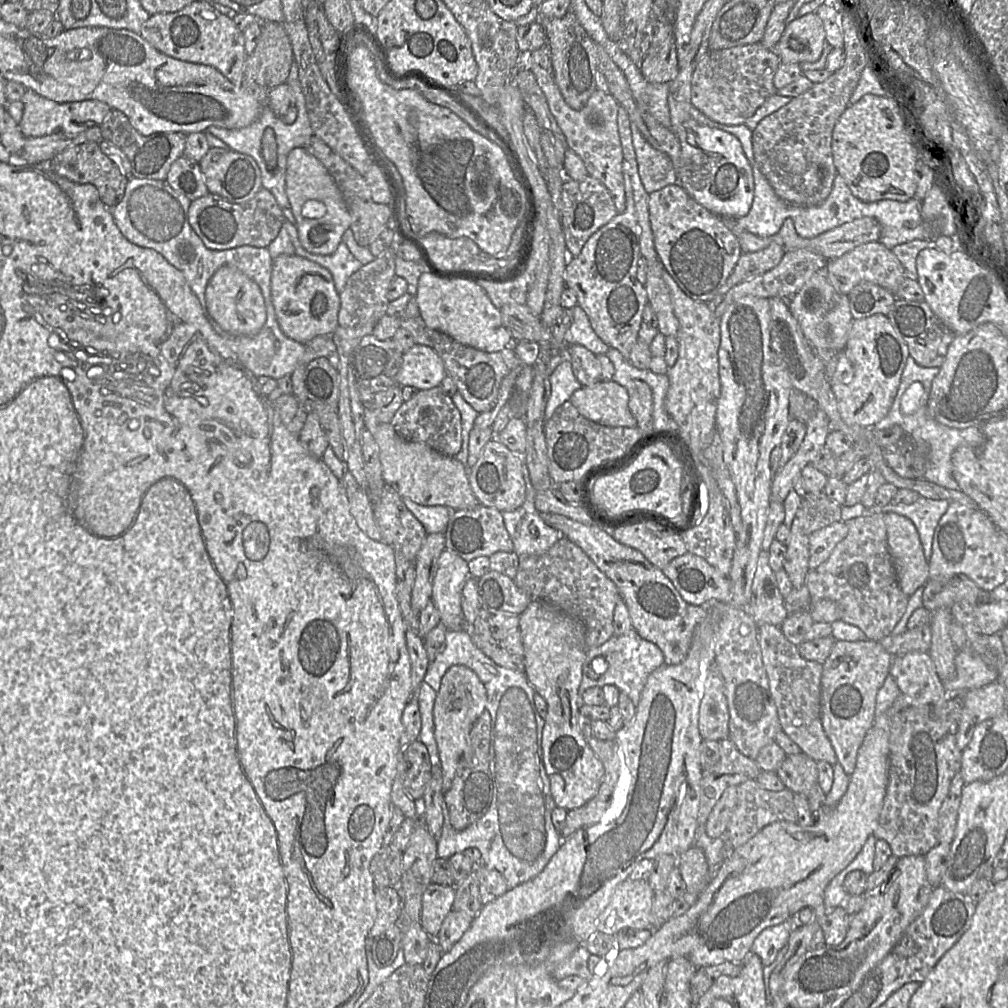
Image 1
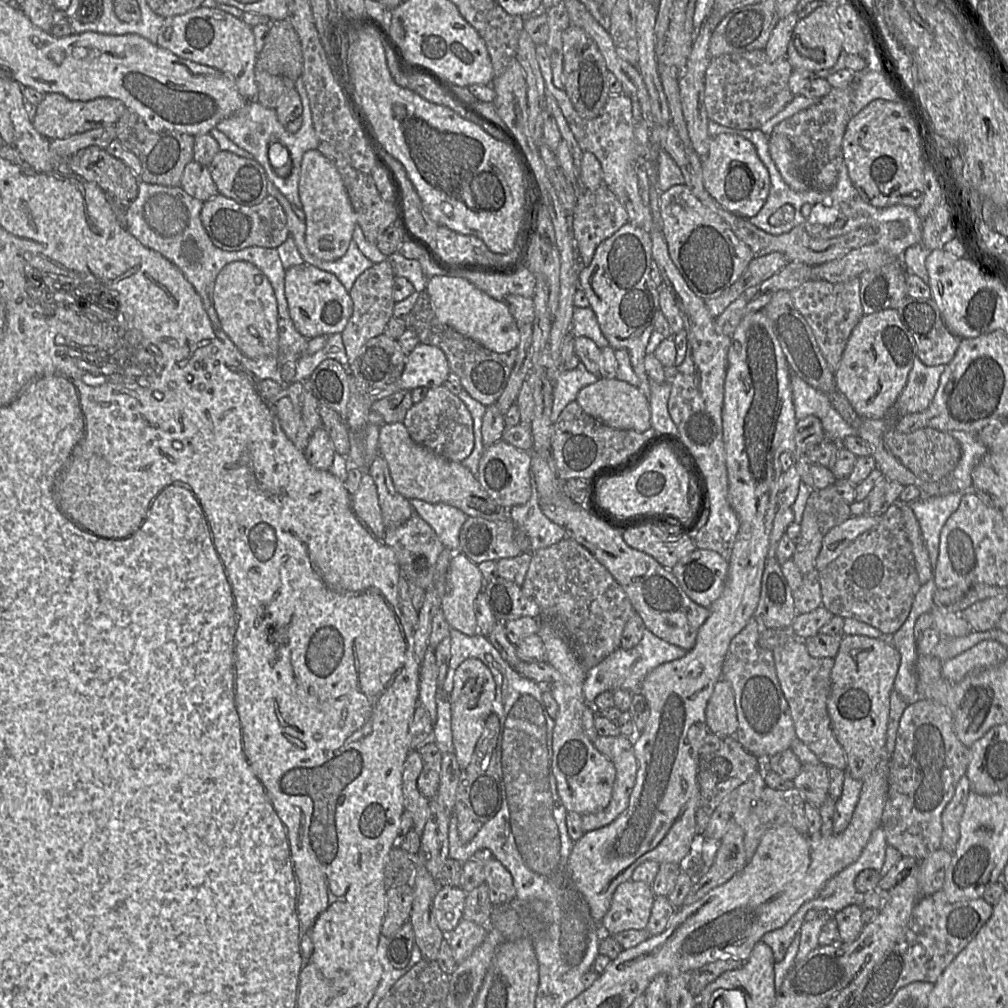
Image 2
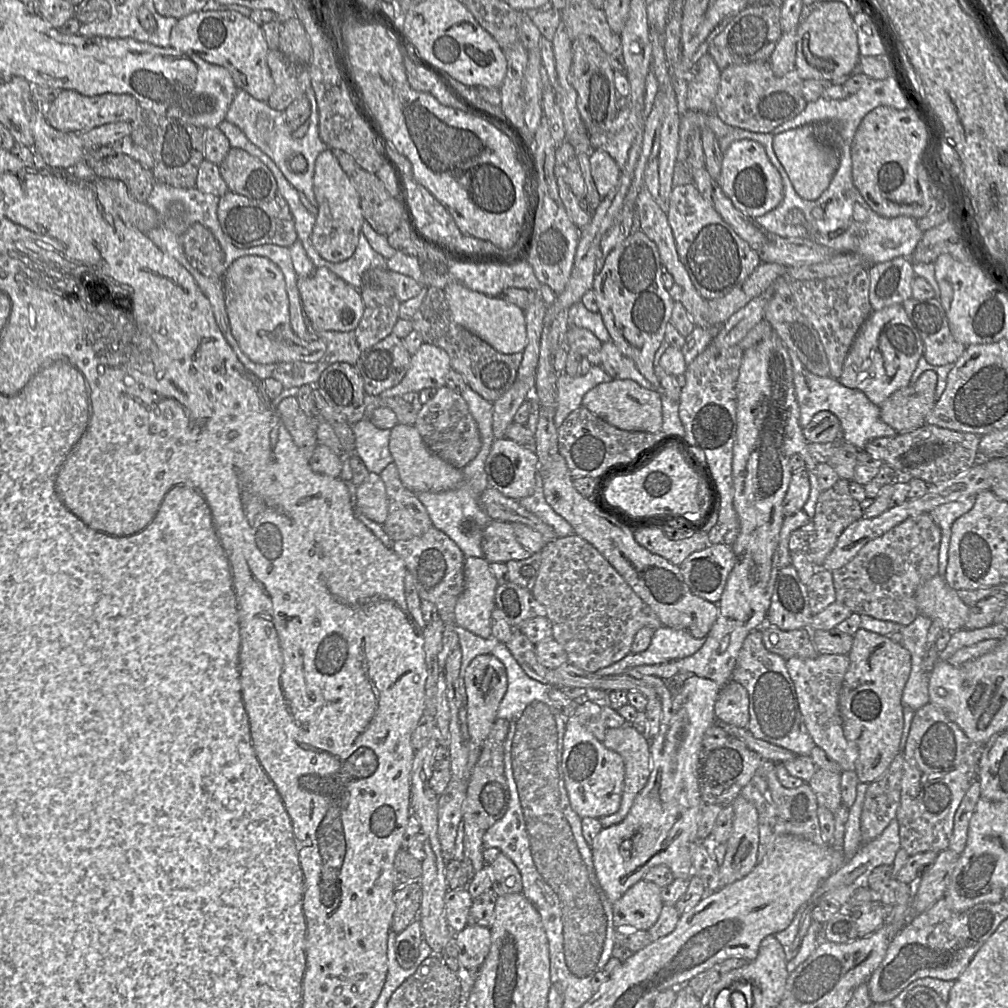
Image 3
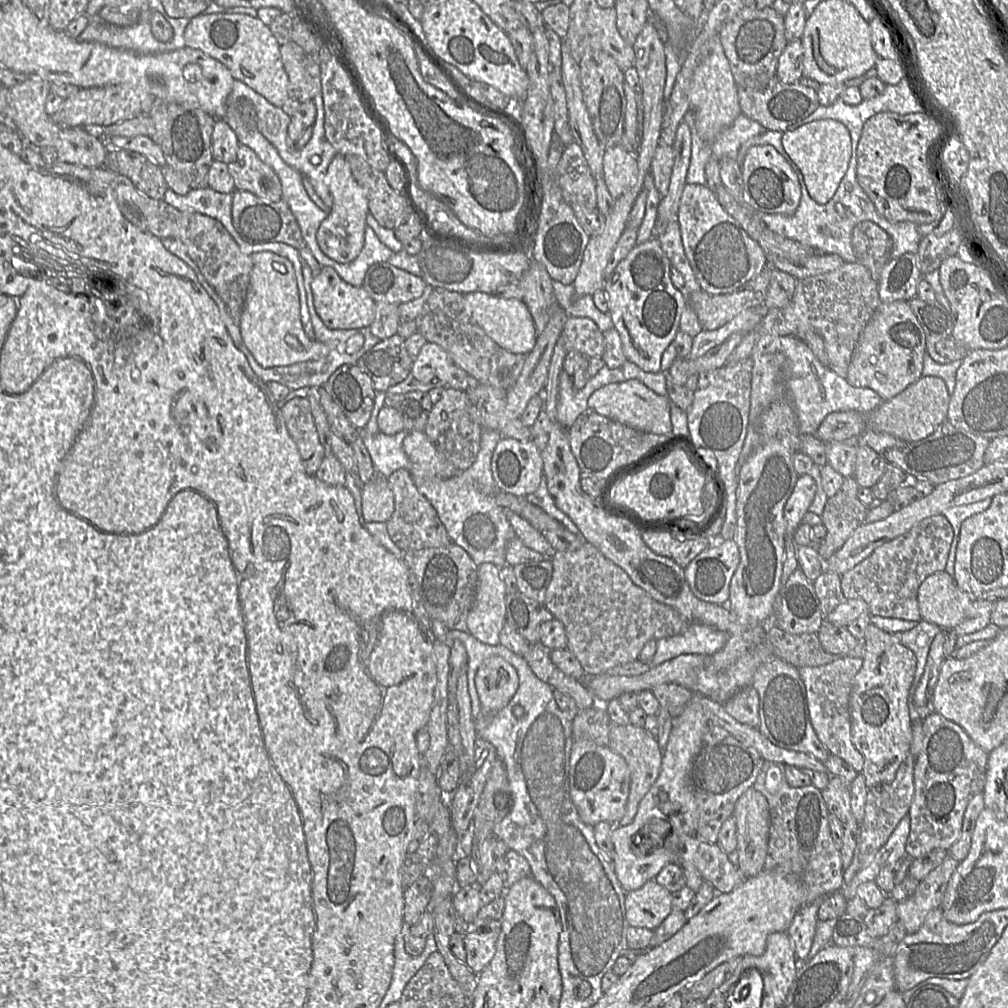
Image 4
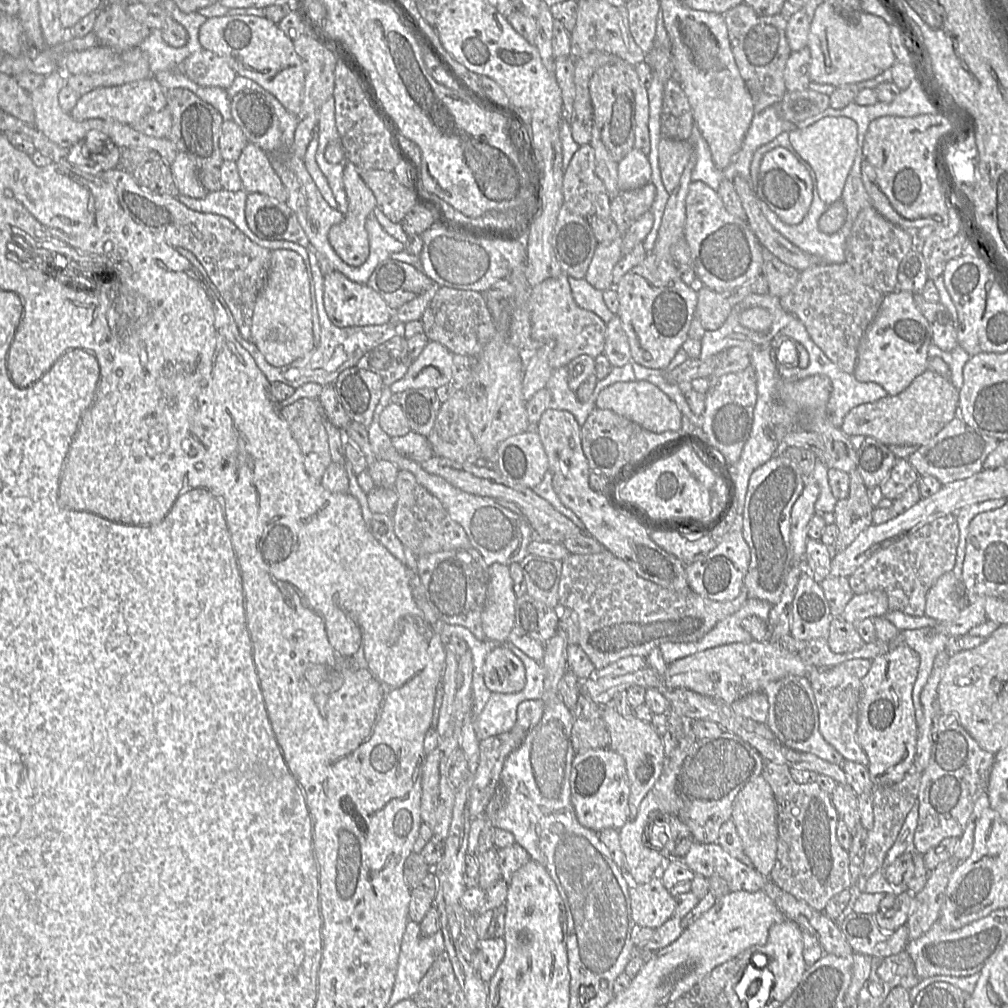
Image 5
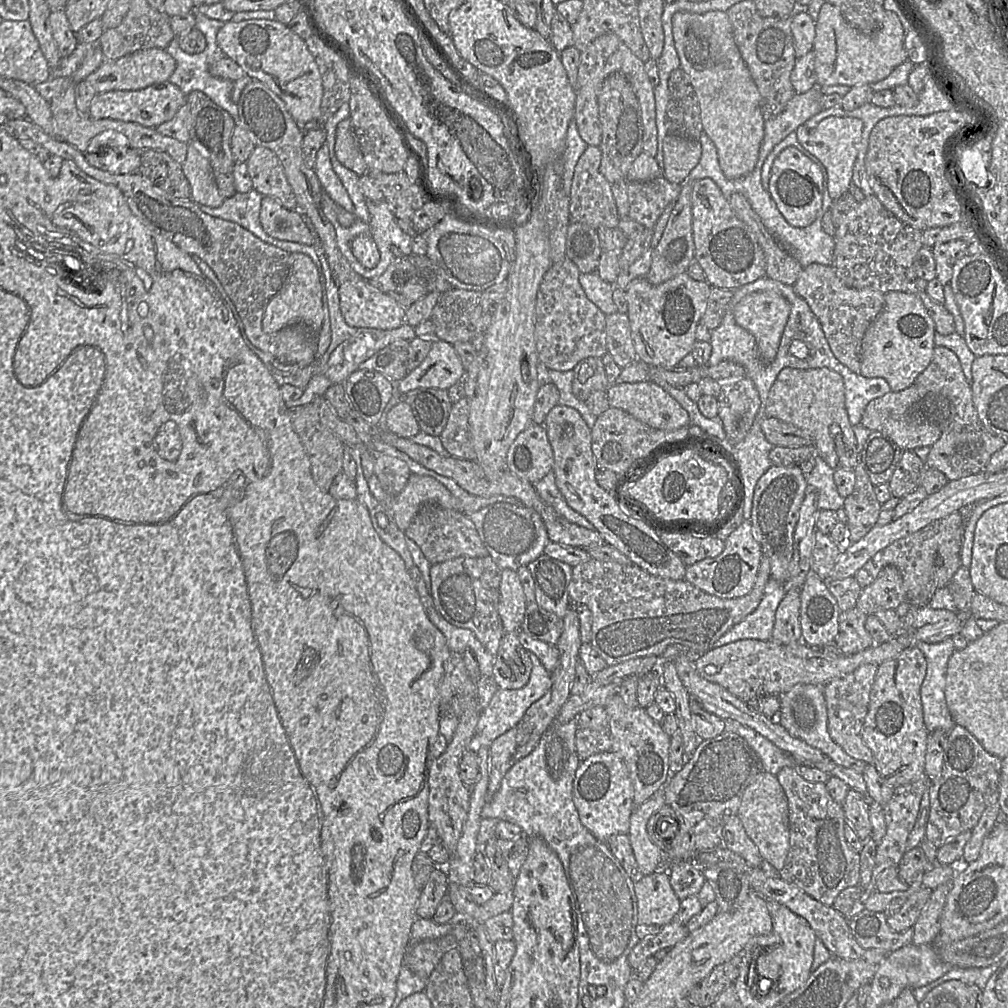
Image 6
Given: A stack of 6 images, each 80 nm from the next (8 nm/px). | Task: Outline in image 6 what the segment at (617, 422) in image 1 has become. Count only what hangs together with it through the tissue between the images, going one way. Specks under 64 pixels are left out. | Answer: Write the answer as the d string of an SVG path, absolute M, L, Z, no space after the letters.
M653 382L615 384L606 393L610 407L624 410L649 427L675 430L690 425L687 411L667 391Z

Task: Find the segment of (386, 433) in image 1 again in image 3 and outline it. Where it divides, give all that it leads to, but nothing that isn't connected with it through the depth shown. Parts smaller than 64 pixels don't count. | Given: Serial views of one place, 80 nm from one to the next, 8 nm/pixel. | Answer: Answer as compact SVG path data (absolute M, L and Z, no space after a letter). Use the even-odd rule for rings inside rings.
M398 423L390 431L389 450L406 488L414 493L441 492L453 489L462 482L462 469L456 468L432 452L414 426ZM488 487L481 493L479 504L491 521L524 524L540 532L546 543L559 538L550 525L522 507L518 500L506 497L494 488Z

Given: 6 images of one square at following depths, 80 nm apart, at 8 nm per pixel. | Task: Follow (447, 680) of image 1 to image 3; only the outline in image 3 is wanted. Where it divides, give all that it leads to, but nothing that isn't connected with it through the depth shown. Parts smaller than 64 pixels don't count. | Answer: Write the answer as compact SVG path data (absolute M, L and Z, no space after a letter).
M492 655L475 657L465 670L464 686L466 692L465 709L467 713L468 742L482 746L497 717L499 705L507 691L508 680L504 665Z

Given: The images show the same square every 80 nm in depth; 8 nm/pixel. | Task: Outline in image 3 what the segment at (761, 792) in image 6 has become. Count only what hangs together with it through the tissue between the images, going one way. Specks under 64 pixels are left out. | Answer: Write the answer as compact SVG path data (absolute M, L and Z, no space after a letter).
M738 796L732 806L732 832L726 842L725 857L719 866L720 887L742 879L758 863L760 837L757 809L742 796Z

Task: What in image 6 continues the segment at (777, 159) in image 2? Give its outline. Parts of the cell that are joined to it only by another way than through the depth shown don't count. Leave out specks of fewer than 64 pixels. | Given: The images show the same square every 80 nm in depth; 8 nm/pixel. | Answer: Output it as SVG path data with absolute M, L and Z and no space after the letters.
M830 116L815 127L800 126L795 134L801 146L810 154L825 175L825 190L834 202L847 192L852 184L852 173L858 154L858 143L863 130L861 120L853 117Z

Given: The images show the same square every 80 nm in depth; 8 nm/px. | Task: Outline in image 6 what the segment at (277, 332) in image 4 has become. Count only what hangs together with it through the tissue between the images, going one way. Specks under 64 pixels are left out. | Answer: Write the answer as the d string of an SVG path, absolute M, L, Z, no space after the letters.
M290 253L289 268L286 281L265 309L263 330L266 333L275 333L294 324L304 324L320 331L325 316L320 272L310 257L300 253Z

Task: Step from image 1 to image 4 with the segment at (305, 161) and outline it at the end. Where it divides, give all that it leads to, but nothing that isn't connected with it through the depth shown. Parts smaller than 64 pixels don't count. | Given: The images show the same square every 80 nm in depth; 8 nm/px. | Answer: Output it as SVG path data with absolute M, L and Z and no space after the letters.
M336 154L328 165L325 184L329 190L332 204L327 217L321 222L316 241L320 250L330 259L346 264L352 262L364 245L364 233L368 216L368 201L365 192L354 179L344 155Z

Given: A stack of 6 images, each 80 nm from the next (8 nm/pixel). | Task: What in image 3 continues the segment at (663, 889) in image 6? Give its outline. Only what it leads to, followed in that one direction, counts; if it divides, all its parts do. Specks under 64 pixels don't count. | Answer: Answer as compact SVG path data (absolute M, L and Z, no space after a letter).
M641 880L613 902L613 923L616 929L648 930L658 920L664 902L661 888Z

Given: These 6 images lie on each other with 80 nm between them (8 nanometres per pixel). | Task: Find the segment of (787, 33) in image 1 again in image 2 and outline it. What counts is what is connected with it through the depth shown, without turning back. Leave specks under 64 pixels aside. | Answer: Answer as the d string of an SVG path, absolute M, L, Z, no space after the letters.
M827 4L797 21L792 31L786 55L786 59L791 64L793 70L819 72L835 67L843 52L844 43L844 34L836 11L837 6Z

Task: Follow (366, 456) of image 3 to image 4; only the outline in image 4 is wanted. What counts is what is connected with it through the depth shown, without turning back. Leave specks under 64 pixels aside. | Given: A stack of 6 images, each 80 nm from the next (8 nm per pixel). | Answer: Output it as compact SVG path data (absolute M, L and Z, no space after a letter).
M365 428L358 430L377 475L388 478L398 469L409 470L410 461L403 449L403 440L409 432L404 430L394 435L387 435L381 431L377 434L369 434Z

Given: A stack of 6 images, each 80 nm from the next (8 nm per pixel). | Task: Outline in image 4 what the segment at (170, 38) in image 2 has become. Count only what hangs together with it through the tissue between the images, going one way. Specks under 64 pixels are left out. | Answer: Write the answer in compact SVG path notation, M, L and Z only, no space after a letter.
M200 14L190 19L184 32L185 46L198 49L220 61L241 81L276 107L289 98L288 75L281 59L280 45L269 26L257 17L242 14Z

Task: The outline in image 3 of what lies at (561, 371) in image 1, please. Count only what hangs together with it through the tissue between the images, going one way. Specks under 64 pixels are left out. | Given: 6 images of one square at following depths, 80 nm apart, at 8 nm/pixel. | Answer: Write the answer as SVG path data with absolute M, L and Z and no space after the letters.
M592 366L585 374L570 376L559 372L556 379L556 411L554 421L559 427L567 416L582 406L583 396L600 383L611 381L613 377L601 367Z

